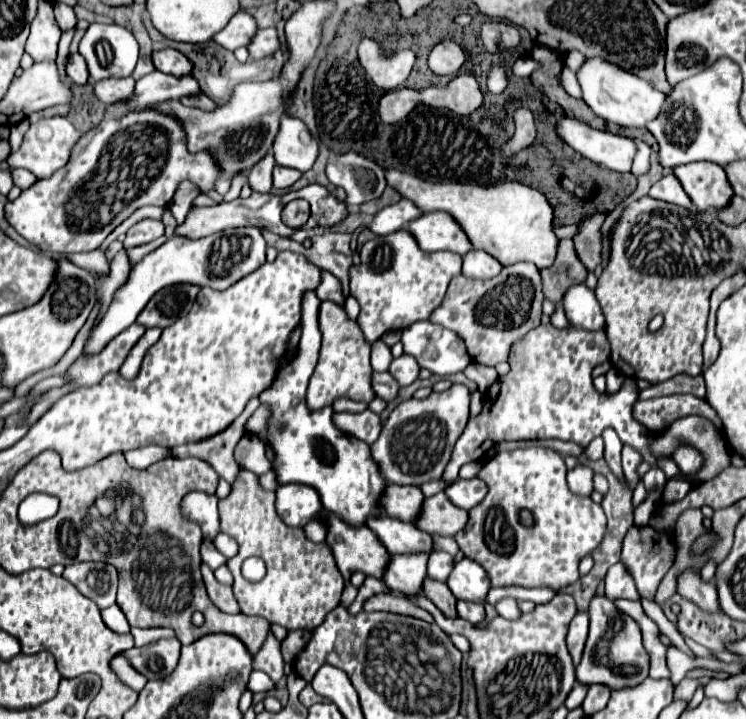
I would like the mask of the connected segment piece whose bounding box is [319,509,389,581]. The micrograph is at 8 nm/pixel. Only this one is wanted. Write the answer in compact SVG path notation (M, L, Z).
M325 509L319 511L319 519L323 519L323 523L327 525L325 541L329 543L329 549L333 551L335 563L337 563L339 571L343 573L345 581L349 581L353 571L363 571L365 575L371 575L377 579L383 577L383 571L387 567L387 561L389 561L389 553L385 551L385 547L377 541L377 537L367 527L349 527L343 519L339 519L333 513L327 513Z

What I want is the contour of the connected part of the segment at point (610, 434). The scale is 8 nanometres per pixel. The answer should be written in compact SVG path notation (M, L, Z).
M605 431L605 435L601 435L605 441L605 461L609 463L609 467L613 469L613 473L625 481L623 471L621 471L621 449L623 443L619 439L619 435L615 431Z

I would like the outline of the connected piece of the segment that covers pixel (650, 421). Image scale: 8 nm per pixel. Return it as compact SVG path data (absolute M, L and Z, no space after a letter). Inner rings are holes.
M671 395L671 397L647 399L647 401L639 399L633 405L633 415L643 427L647 427L653 433L665 431L673 421L687 415L705 417L723 431L723 423L717 416L717 411L713 411L713 407L709 407L705 399L693 395Z

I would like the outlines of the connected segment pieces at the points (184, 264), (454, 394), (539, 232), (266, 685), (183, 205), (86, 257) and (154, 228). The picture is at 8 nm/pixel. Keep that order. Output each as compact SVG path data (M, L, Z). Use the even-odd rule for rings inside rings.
M255 227L235 229L229 237L225 233L215 233L215 235L197 239L197 241L171 237L165 245L161 245L153 253L145 255L137 265L133 265L129 279L125 281L125 285L121 285L115 291L113 303L109 305L109 309L103 313L101 321L91 331L91 335L85 343L83 355L97 355L97 351L101 351L105 347L105 343L109 343L113 337L117 337L121 331L125 331L131 323L135 323L137 315L143 311L147 301L159 289L169 287L169 285L177 285L177 283L191 283L197 287L211 287L211 289L227 289L233 283L237 283L239 279L243 279L245 275L259 269L263 263L265 263L265 239L263 239L261 231L257 231ZM239 249L243 249L243 251L239 251ZM245 251L253 253L253 259L243 257L243 259L239 259L239 269L229 269L229 267L233 267L235 259ZM223 271L225 271L225 275L223 275Z
M451 385L443 393L431 393L425 399L401 401L383 423L379 439L371 445L373 461L381 467L387 483L421 485L425 481L441 479L449 463L453 445L469 419L469 389L465 385Z
M385 169L387 185L401 197L413 201L423 213L447 211L461 223L473 249L483 249L493 255L501 265L517 261L531 261L539 269L549 267L557 255L557 237L553 233L553 209L545 195L533 187L513 181L501 181L489 187L459 185L459 183L429 183L415 175Z
M253 671L249 679L249 691L257 693L257 691L269 691L269 689L273 689L273 681L265 673Z
M183 181L179 185L179 189L175 191L175 197L169 203L169 209L171 209L173 217L177 219L177 223L183 223L185 221L185 217L189 213L189 207L193 205L193 201L195 201L197 195L199 195L199 189L193 183Z
M103 249L91 251L91 253L73 253L73 255L65 255L71 263L95 273L97 277L105 277L109 275L109 261L105 257Z
M143 219L139 223L135 223L129 231L127 231L127 239L125 239L125 247L137 247L137 245L145 245L157 237L163 235L163 223L157 219Z

